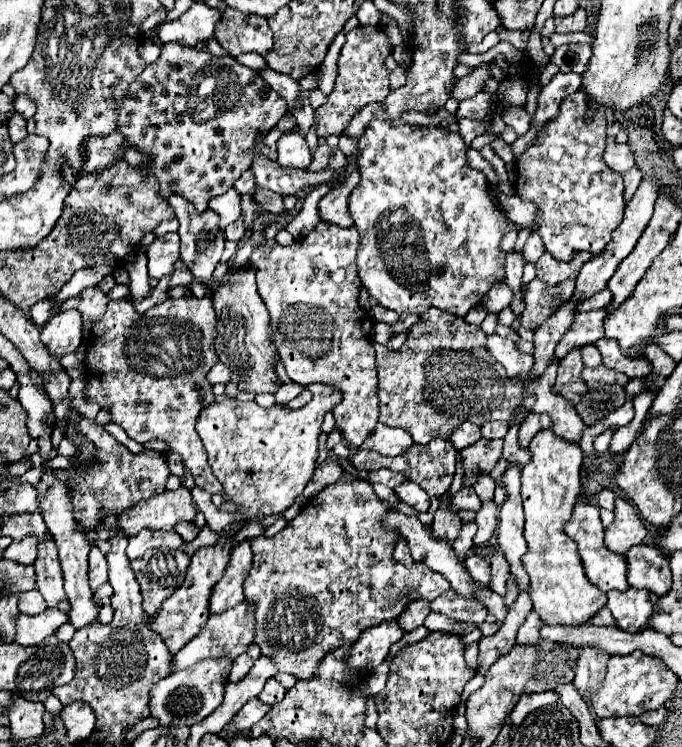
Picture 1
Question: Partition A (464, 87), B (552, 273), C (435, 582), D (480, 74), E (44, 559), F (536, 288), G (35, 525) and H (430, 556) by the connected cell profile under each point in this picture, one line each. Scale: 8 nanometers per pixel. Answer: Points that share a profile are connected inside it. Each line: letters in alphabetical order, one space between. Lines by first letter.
A D
B
C
E
F
G
H

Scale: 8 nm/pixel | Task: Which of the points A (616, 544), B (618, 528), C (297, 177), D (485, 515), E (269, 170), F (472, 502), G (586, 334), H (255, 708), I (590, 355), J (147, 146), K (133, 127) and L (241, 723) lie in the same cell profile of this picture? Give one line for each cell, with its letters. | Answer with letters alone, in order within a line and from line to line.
A B
C E
D
F
G
H L
I
J K

